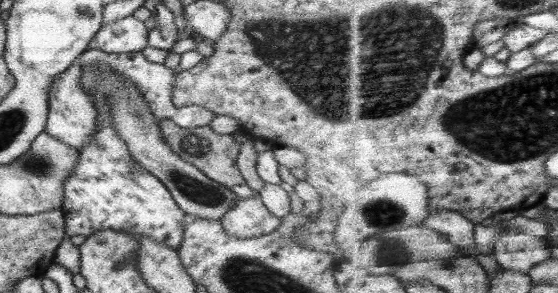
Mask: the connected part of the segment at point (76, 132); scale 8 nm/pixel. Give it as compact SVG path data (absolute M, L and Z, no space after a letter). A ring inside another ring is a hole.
M74 62L63 73L57 74L49 86L48 91L48 118L46 134L80 152L84 146L94 140L94 134L98 132L98 111L94 107L91 98L86 94L81 85L83 68Z

